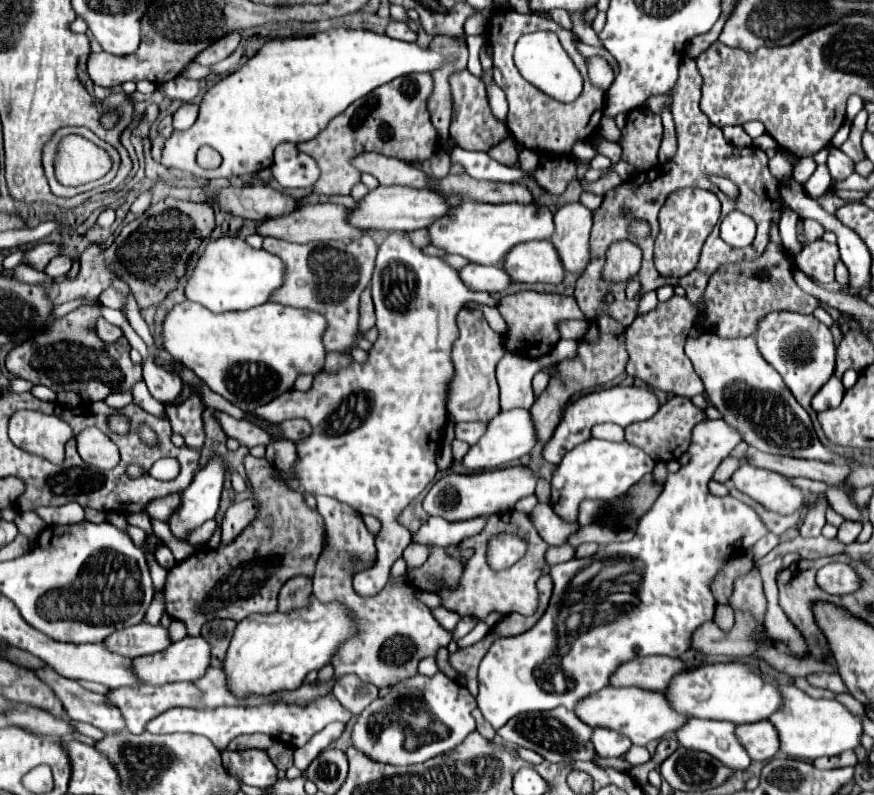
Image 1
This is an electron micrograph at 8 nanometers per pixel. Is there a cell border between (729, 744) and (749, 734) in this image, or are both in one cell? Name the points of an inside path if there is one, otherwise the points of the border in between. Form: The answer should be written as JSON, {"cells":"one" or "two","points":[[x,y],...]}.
{"cells":"two","points":[[738,726],[736,728],[737,739],[740,739],[741,745],[747,750],[753,764]]}

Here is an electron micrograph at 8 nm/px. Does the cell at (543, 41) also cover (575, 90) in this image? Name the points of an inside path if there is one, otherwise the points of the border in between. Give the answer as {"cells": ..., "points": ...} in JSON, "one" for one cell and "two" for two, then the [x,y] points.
{"cells":"one","points":[[557,65]]}

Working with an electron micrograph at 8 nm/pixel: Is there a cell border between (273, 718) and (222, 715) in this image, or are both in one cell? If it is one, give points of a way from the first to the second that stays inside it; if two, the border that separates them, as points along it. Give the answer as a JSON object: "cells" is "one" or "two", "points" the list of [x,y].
{"cells":"one","points":[[247,726]]}

